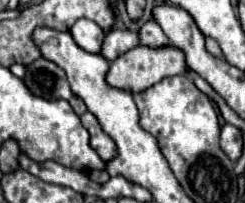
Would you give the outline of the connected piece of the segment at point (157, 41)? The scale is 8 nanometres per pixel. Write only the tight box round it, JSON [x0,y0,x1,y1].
[139,21,169,47]

